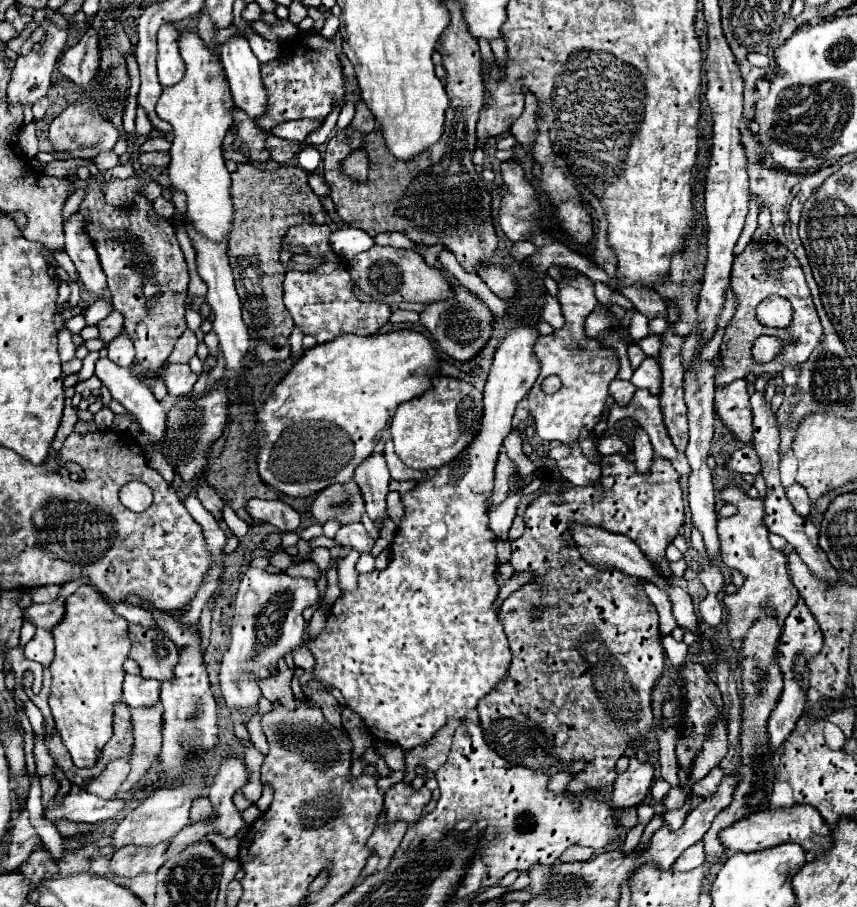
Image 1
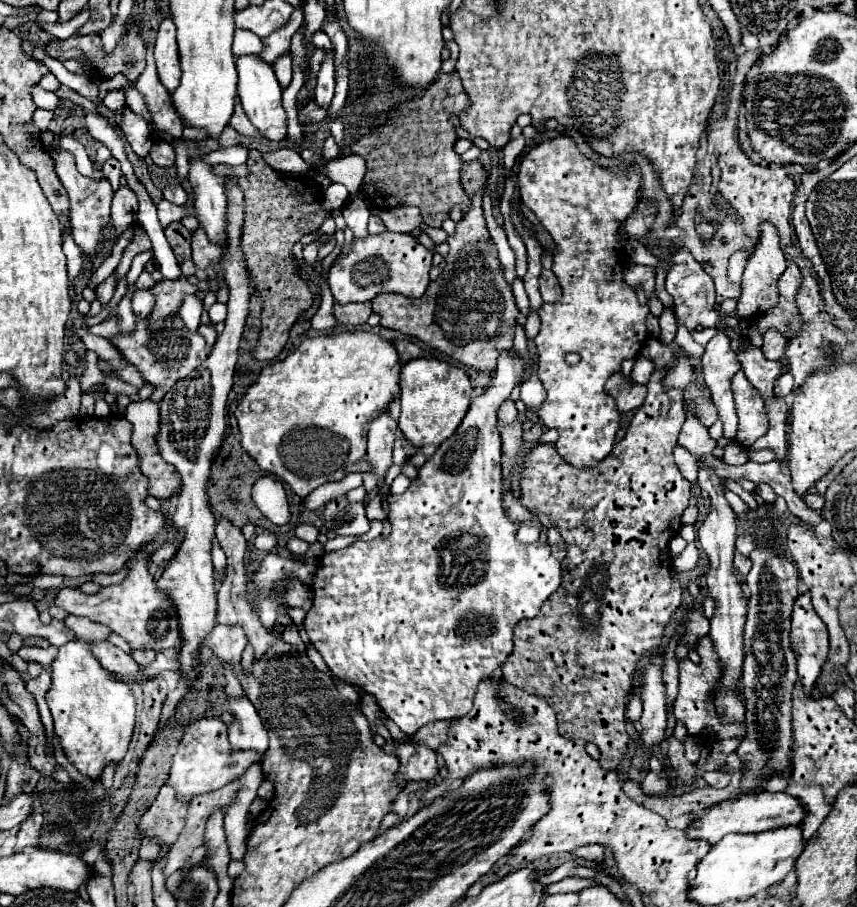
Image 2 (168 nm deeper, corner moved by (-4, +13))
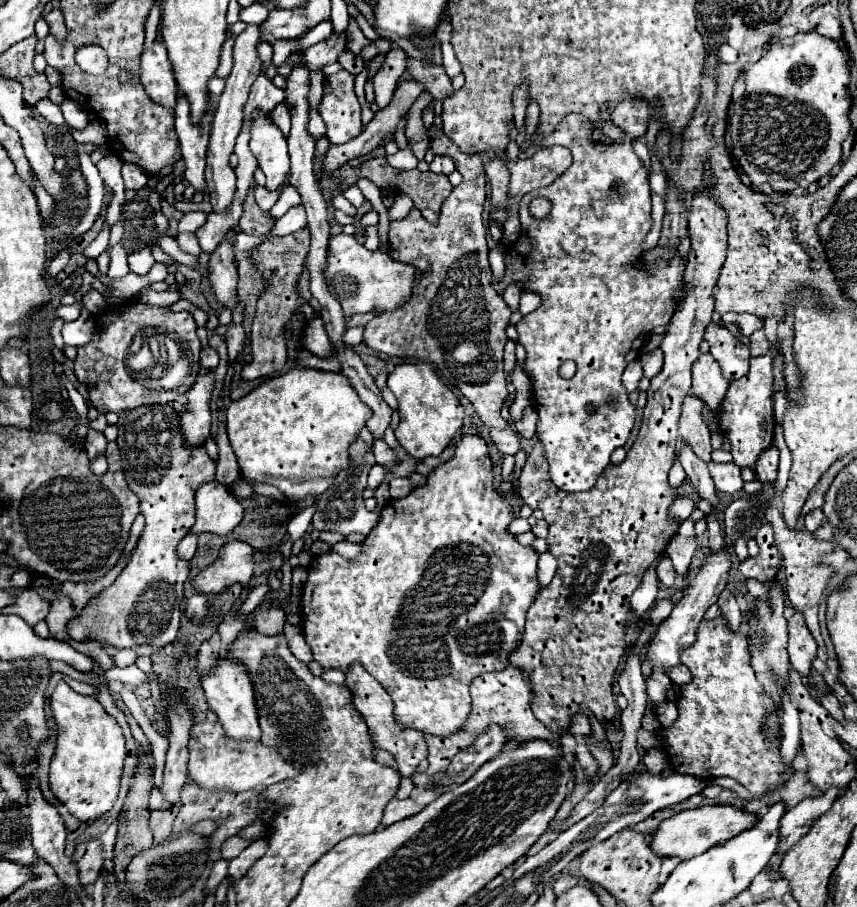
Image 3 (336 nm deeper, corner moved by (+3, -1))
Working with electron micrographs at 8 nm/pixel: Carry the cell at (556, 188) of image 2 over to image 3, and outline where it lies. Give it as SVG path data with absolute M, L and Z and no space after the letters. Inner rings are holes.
M629 93L625 99L621 99L611 117L613 125L623 131L621 141L611 141L605 137L587 117L567 115L551 135L519 153L519 159L527 159L545 145L569 145L573 163L551 185L531 191L521 199L521 235L505 257L503 279L491 279L497 295L503 295L511 283L517 283L521 291L537 293L541 297L541 305L529 315L523 315L515 327L519 333L519 343L527 351L525 367L531 373L533 399L539 413L537 437L549 463L549 475L561 491L569 493L589 491L589 487L593 487L593 483L599 479L601 471L605 471L609 465L611 453L627 443L635 423L635 407L629 403L629 393L621 383L621 373L629 361L639 357L639 351L651 331L657 325L667 325L671 321L677 307L675 293L681 289L685 275L685 257L677 249L673 249L669 257L655 257L651 269L645 269L643 261L645 249L641 243L653 227L651 189L649 171L633 151L633 141L643 137L647 131L651 117L649 103L645 103L641 93ZM535 197L545 197L551 201L551 211L545 219L535 219L529 213L529 205ZM567 359L577 363L577 373L571 379L561 379L557 369ZM613 395L617 401L609 401ZM587 405L593 405L593 413L587 411Z

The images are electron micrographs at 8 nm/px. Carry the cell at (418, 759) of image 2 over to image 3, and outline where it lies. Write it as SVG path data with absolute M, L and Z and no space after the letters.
M353 663L353 667L349 667L349 671L345 673L345 685L353 691L355 697L355 705L357 711L363 715L363 719L367 721L367 727L373 735L373 743L377 745L377 749L387 749L395 755L395 761L399 765L399 773L403 775L411 775L417 765L421 763L421 759L427 757L427 745L423 741L423 735L419 731L413 729L405 729L399 723L395 723L393 717L393 701L391 697L385 693L385 689L365 671L365 667L361 667L361 663Z

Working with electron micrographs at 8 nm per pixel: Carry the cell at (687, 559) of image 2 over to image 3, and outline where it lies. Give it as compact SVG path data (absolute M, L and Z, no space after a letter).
M675 535L667 547L667 555L673 561L673 567L679 575L687 573L687 567L691 563L691 557L697 549L697 539L695 537L681 537Z

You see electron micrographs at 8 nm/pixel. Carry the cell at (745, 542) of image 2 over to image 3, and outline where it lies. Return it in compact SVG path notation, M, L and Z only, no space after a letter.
M769 523L761 525L755 541L759 545L757 557L748 557L747 561L739 563L739 571L749 579L769 583L769 581L777 579L779 569L781 569L781 555L777 549L771 549L773 547L773 531L771 531Z

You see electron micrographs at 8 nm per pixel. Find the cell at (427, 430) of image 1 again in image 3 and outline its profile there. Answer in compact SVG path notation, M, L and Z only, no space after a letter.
M429 363L397 365L387 377L387 387L399 401L399 425L395 429L395 437L401 447L415 459L441 455L463 425L463 405L459 403L457 395L441 383L433 365Z

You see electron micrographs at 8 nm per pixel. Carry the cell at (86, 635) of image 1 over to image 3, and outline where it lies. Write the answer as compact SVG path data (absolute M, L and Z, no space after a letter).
M65 681L55 687L51 709L59 725L57 749L49 771L51 793L67 805L69 813L81 823L95 821L113 807L119 795L119 779L125 761L123 731L95 697L75 693Z

